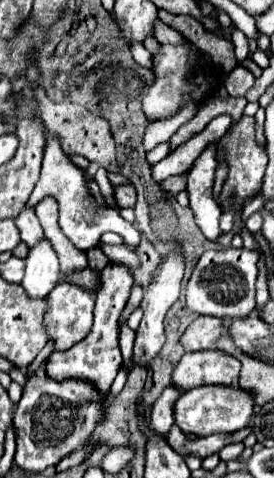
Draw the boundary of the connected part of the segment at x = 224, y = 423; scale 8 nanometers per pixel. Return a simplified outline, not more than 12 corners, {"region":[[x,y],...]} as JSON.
{"region":[[207,385],[175,401],[183,433],[235,433],[253,413],[249,393]]}

